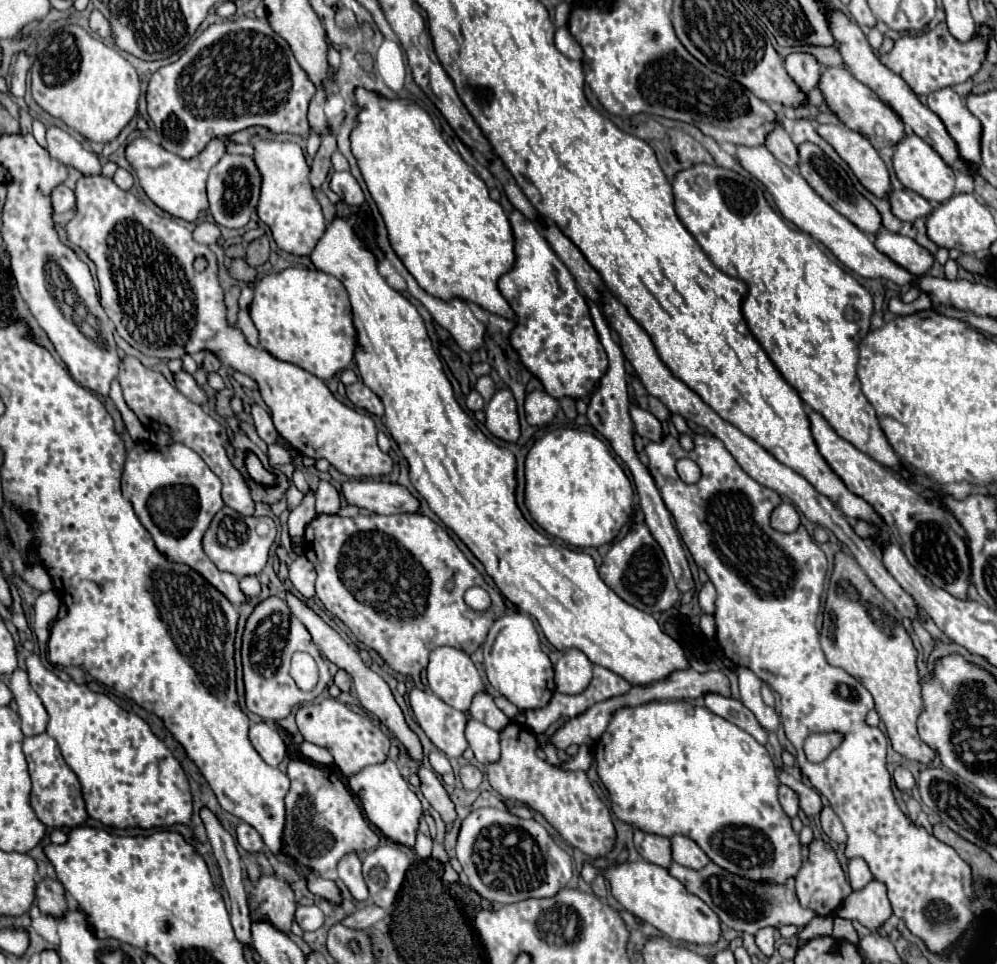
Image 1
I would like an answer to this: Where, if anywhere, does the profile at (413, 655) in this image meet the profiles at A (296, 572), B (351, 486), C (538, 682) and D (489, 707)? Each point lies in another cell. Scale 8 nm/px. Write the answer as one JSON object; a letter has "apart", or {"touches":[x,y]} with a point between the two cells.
{"A":{"touches":[315,572]},"B":{"touches":[389,514]},"C":{"touches":[490,628]},"D":"apart"}

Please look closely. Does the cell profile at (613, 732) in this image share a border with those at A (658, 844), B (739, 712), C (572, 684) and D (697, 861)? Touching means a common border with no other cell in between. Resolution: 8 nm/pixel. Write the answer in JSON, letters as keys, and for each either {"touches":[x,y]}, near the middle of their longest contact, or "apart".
{"A":{"touches":[651,833]},"B":{"touches":[734,724]},"C":"apart","D":{"touches":[694,841]}}

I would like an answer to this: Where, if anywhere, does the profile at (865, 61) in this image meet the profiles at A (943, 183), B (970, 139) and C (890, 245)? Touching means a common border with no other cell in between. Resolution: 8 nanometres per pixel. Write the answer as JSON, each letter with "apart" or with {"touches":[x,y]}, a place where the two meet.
{"A":{"touches":[931,146]},"B":{"touches":[948,135]},"C":"apart"}

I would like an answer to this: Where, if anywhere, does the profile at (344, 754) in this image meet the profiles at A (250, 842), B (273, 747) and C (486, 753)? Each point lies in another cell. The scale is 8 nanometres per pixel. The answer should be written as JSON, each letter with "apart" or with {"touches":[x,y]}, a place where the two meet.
{"A":"apart","B":"apart","C":"apart"}

